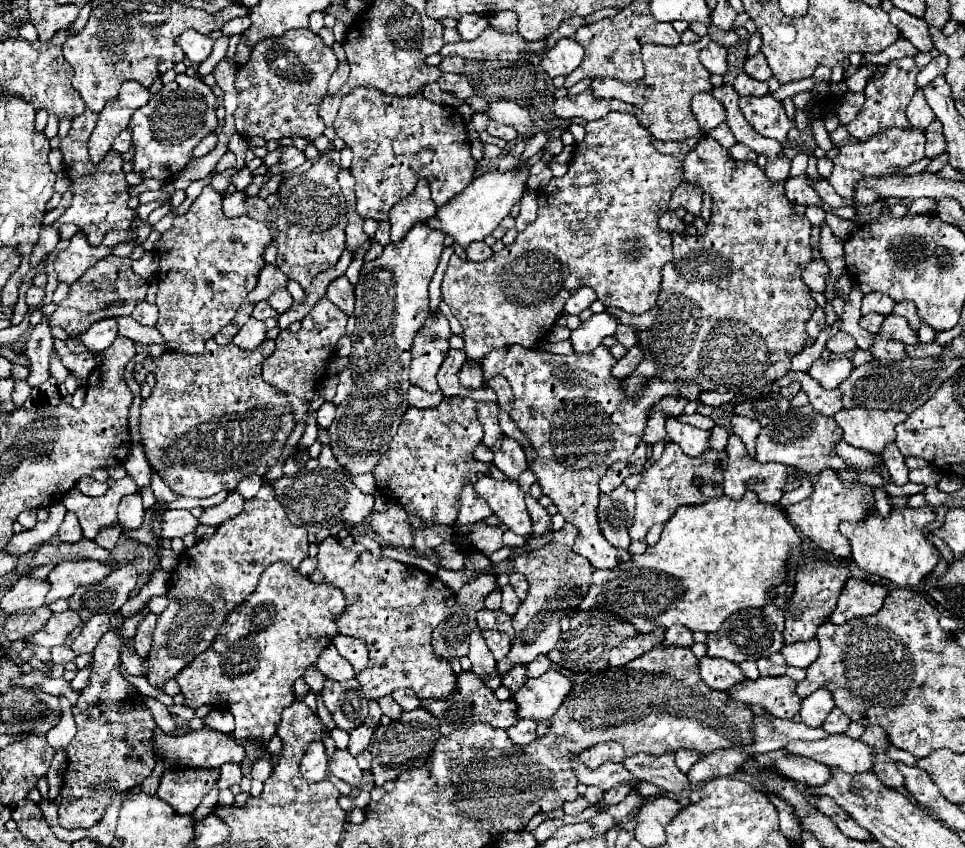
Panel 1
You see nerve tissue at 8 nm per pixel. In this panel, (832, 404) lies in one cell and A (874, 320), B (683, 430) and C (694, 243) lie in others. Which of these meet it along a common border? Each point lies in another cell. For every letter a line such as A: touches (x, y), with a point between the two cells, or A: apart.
A: apart
B: apart
C: touches (780, 377)

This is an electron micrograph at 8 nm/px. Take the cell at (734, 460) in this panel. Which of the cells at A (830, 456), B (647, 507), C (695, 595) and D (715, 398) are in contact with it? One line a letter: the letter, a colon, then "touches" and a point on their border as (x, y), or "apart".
A: touches (783, 463)
B: touches (724, 471)
C: touches (756, 496)
D: apart

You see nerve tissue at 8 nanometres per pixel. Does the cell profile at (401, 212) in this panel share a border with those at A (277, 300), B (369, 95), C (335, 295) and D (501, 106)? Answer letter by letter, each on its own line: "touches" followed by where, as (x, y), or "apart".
A: apart
B: touches (412, 191)
C: apart
D: apart

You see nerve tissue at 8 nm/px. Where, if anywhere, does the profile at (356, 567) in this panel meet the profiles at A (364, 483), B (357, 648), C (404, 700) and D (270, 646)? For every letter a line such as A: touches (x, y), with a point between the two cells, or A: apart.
A: apart
B: touches (366, 648)
C: touches (408, 688)
D: touches (345, 599)

